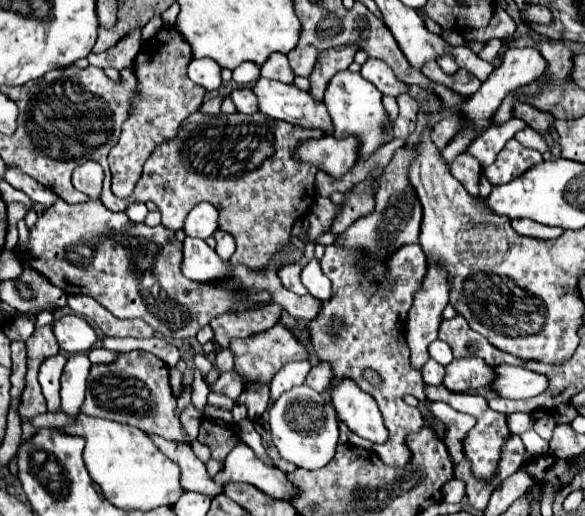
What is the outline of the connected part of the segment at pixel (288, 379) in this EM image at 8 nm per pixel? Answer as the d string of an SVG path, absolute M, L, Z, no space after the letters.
M304 359L304 361L292 361L288 365L284 365L272 379L272 401L278 399L278 395L282 395L284 391L296 387L296 385L302 385L306 381L306 375L308 371L312 369L310 361Z

